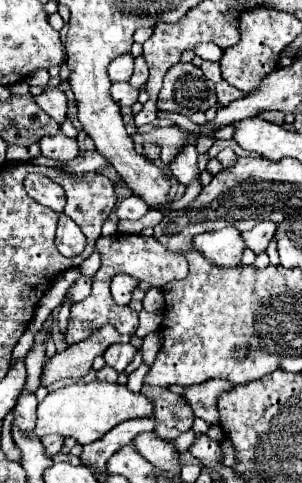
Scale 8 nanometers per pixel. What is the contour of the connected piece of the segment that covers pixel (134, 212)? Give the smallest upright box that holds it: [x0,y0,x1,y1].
[116,196,148,220]

